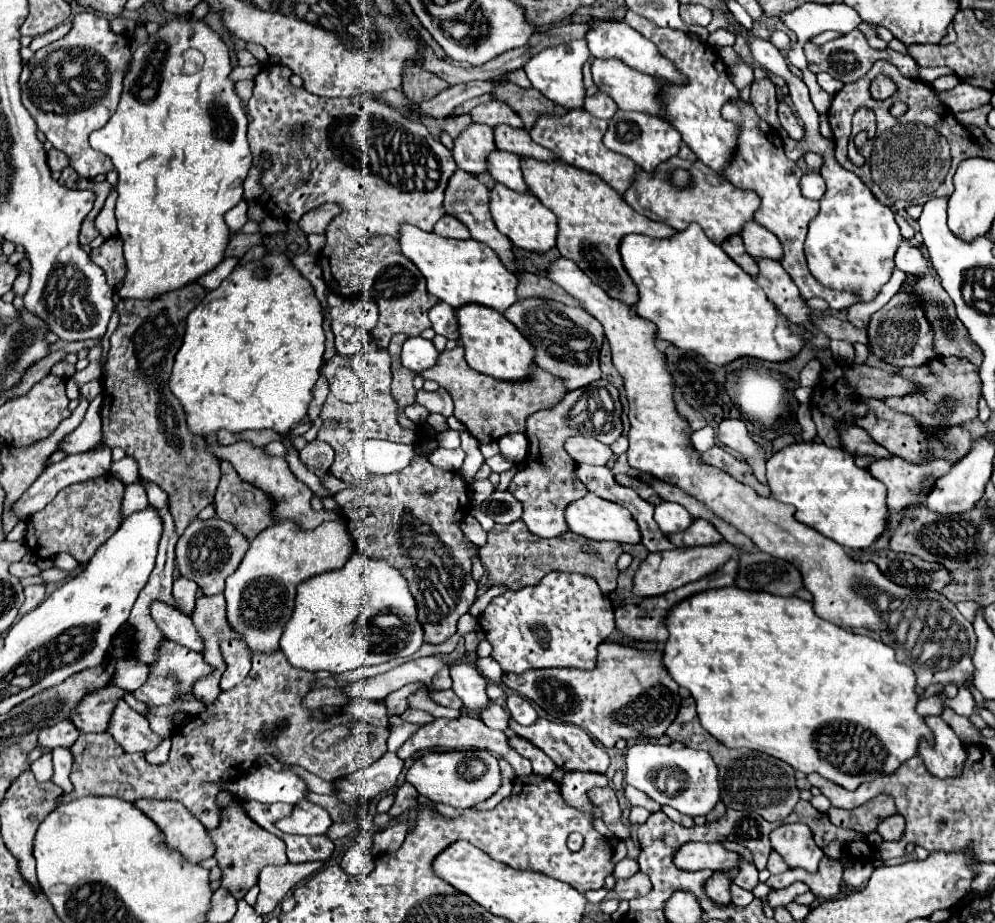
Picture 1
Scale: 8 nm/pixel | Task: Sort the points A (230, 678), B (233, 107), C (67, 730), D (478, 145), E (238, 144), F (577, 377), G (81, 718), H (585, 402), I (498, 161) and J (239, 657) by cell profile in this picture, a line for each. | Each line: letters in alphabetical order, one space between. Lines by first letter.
A J
B E
C
D
F
G
H
I

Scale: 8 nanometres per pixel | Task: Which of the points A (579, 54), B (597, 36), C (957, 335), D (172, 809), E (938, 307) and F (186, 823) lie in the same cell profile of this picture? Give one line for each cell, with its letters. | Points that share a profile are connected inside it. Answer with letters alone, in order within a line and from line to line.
A
B
C E
D F

